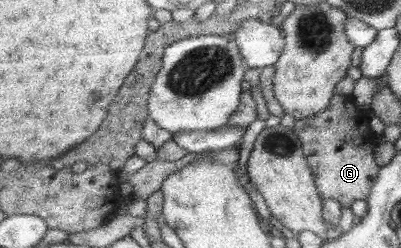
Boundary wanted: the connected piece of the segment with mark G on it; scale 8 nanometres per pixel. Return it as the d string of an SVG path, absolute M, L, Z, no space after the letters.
M335 94L331 99L329 109L317 113L314 116L295 121L294 132L302 141L307 161L314 170L315 181L318 182L319 194L323 199L333 199L342 207L351 207L355 201L367 201L371 195L373 186L378 180L380 167L375 159L375 147L378 137L369 129L369 116L366 109L358 106L351 96Z

